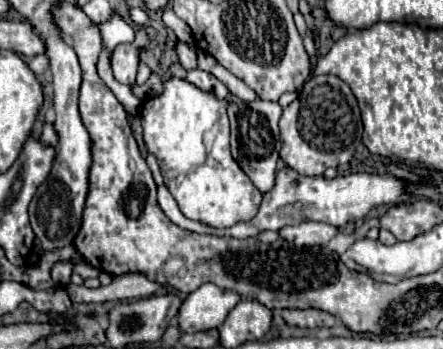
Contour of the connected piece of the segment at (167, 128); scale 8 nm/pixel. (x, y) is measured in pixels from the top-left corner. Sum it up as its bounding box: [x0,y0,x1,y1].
[140,76,262,228]

